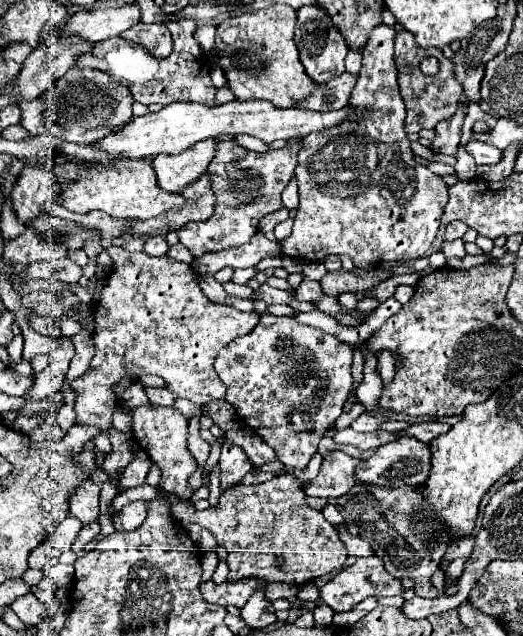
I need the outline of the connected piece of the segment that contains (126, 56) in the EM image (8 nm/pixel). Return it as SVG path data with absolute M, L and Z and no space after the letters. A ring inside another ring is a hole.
M194 20L168 22L168 28L172 32L174 50L166 60L152 58L152 54L146 48L116 36L106 42L98 42L90 54L82 54L78 58L78 66L98 68L110 74L110 78L114 78L116 82L120 80L124 86L128 86L134 100L140 104L156 102L166 106L176 100L176 102L202 102L206 106L214 106L216 86L210 80L210 64L192 36L196 30L196 22ZM202 56L204 56L204 62L202 62Z

